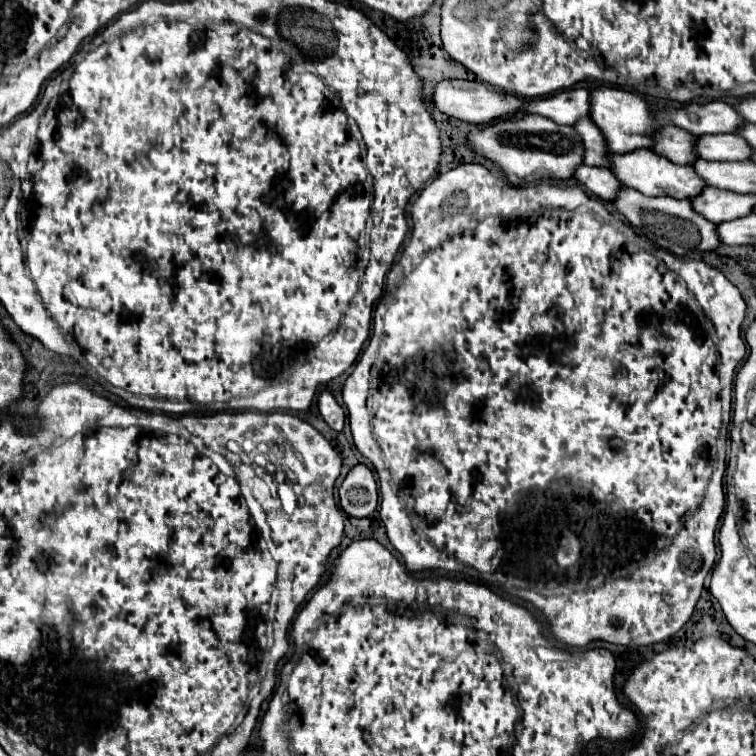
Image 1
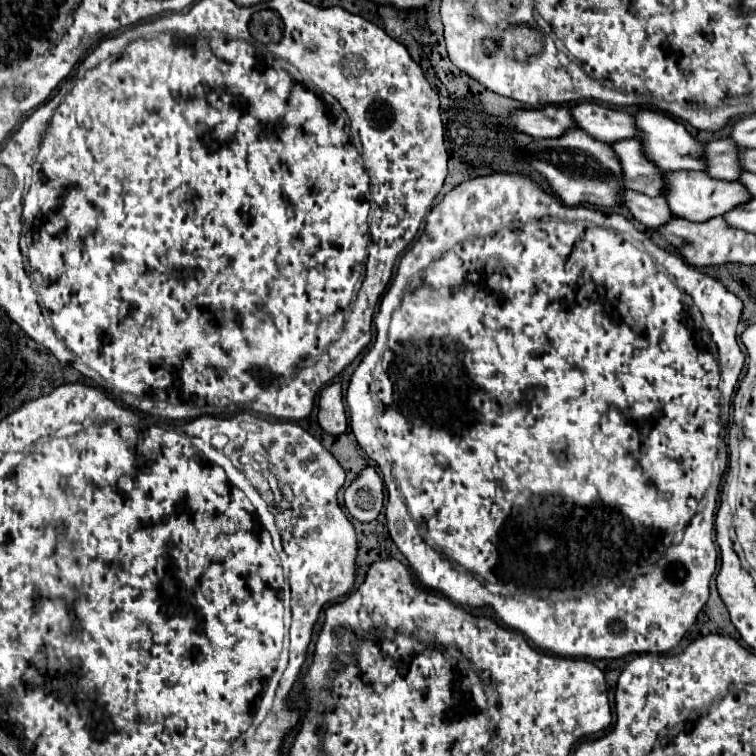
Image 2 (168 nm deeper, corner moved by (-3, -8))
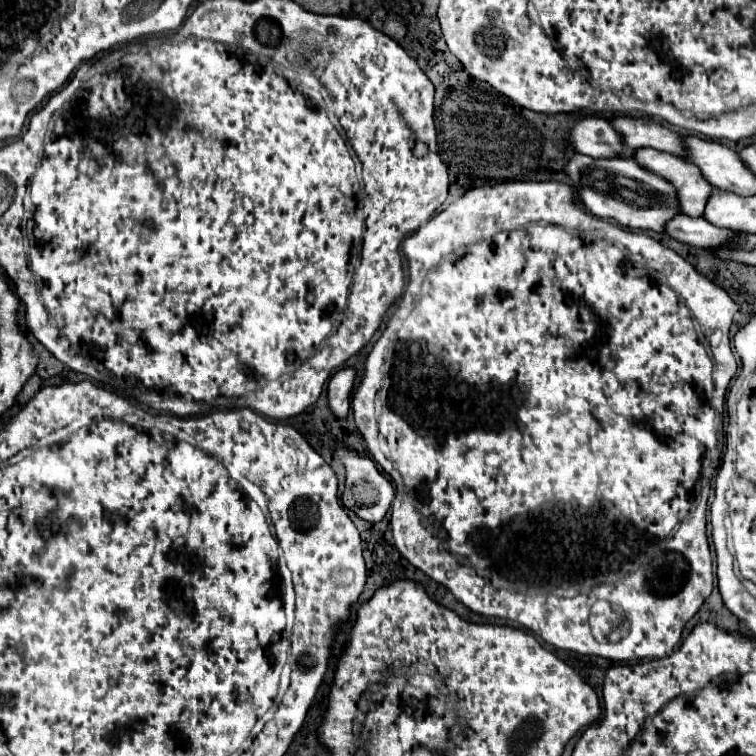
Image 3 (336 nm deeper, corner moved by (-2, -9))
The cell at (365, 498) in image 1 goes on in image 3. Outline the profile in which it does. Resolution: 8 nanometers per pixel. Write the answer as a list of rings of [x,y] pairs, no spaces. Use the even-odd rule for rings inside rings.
[[[337,443],[337,455],[343,459],[345,469],[347,469],[347,483],[345,483],[345,491],[341,495],[341,501],[347,509],[355,511],[361,519],[369,521],[369,523],[377,523],[385,517],[387,509],[391,507],[391,501],[395,497],[395,489],[393,483],[387,481],[385,475],[379,473],[379,469],[375,467],[373,459],[369,457],[359,457],[355,451],[347,449],[343,443]]]

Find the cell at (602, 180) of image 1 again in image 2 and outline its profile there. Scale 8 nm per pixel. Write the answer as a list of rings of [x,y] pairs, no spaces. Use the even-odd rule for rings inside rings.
[[[628,190],[626,202],[628,202],[626,208],[632,212],[632,216],[638,222],[642,222],[646,228],[656,230],[656,228],[668,224],[668,218],[674,218],[674,214],[668,208],[664,198],[648,198],[640,192]]]

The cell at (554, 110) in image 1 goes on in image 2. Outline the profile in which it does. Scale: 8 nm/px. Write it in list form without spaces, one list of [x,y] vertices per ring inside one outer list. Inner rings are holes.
[[[582,102],[572,108],[572,116],[578,126],[592,138],[614,144],[616,140],[636,138],[636,122],[624,110],[608,108],[596,102]]]

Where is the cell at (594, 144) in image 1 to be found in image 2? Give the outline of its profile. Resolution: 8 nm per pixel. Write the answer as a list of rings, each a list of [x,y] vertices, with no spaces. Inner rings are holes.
[[[622,140],[614,144],[614,152],[620,156],[622,168],[624,168],[624,184],[628,190],[646,194],[646,196],[664,196],[664,172],[656,168],[648,156],[644,156],[644,150],[640,148],[640,140]]]

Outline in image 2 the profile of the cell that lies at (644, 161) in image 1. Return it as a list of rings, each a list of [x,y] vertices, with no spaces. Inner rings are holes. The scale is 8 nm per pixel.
[[[666,172],[664,178],[666,178],[664,198],[666,198],[670,210],[676,216],[692,220],[692,222],[704,222],[714,216],[724,216],[732,208],[746,204],[746,200],[752,200],[750,192],[744,186],[740,186],[738,182],[712,178],[704,172]]]

